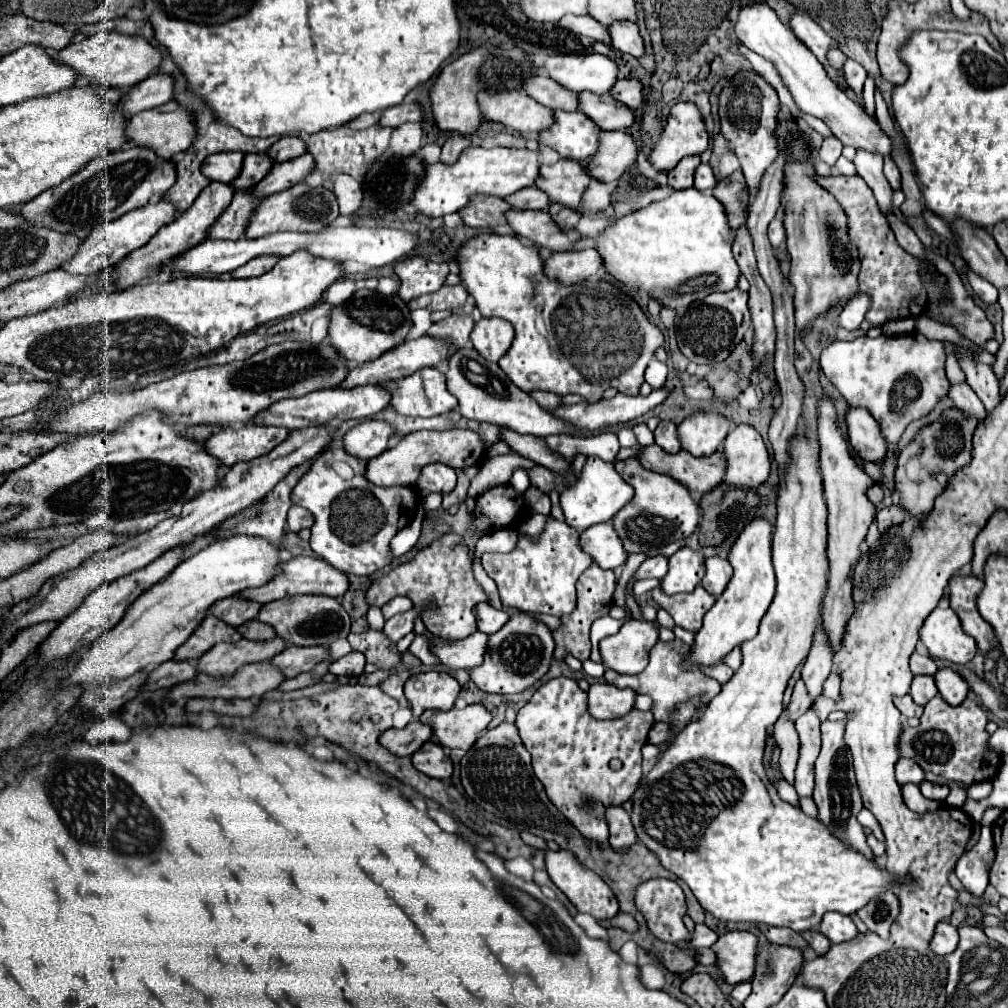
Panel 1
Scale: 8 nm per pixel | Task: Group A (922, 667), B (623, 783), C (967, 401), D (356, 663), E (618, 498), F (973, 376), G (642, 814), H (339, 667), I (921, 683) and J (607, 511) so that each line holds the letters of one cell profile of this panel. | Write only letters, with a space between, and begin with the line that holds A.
A
B
C
D H
E J
F
G
I

